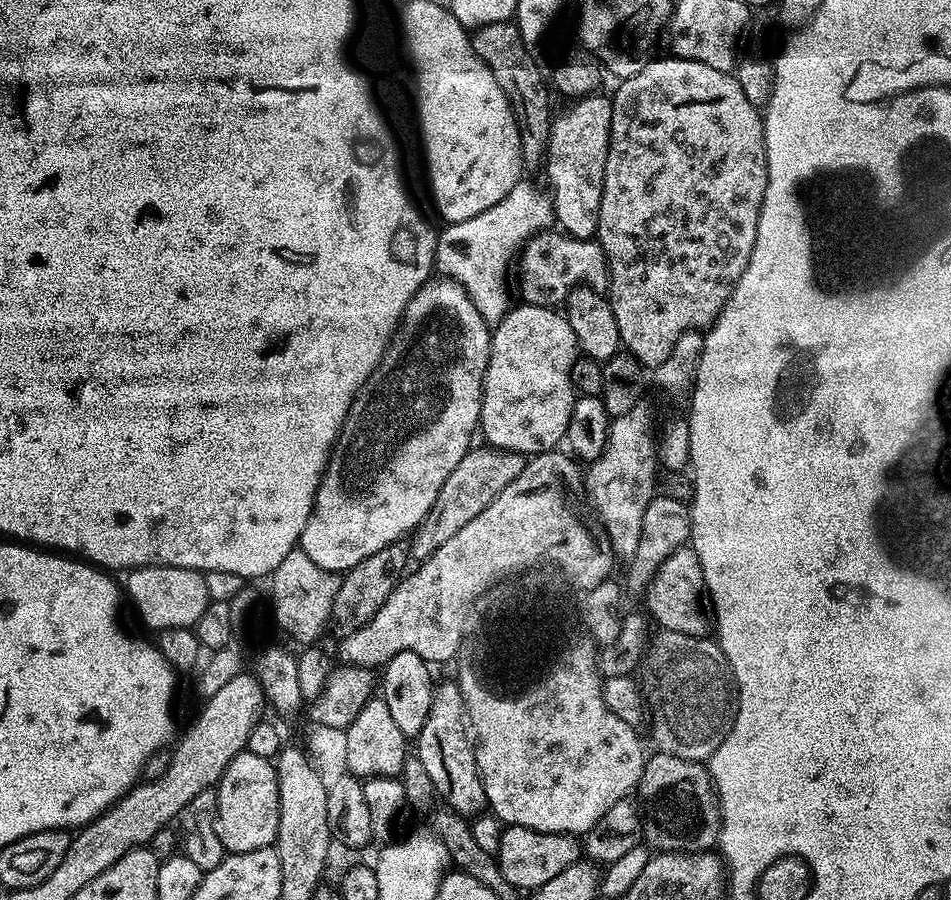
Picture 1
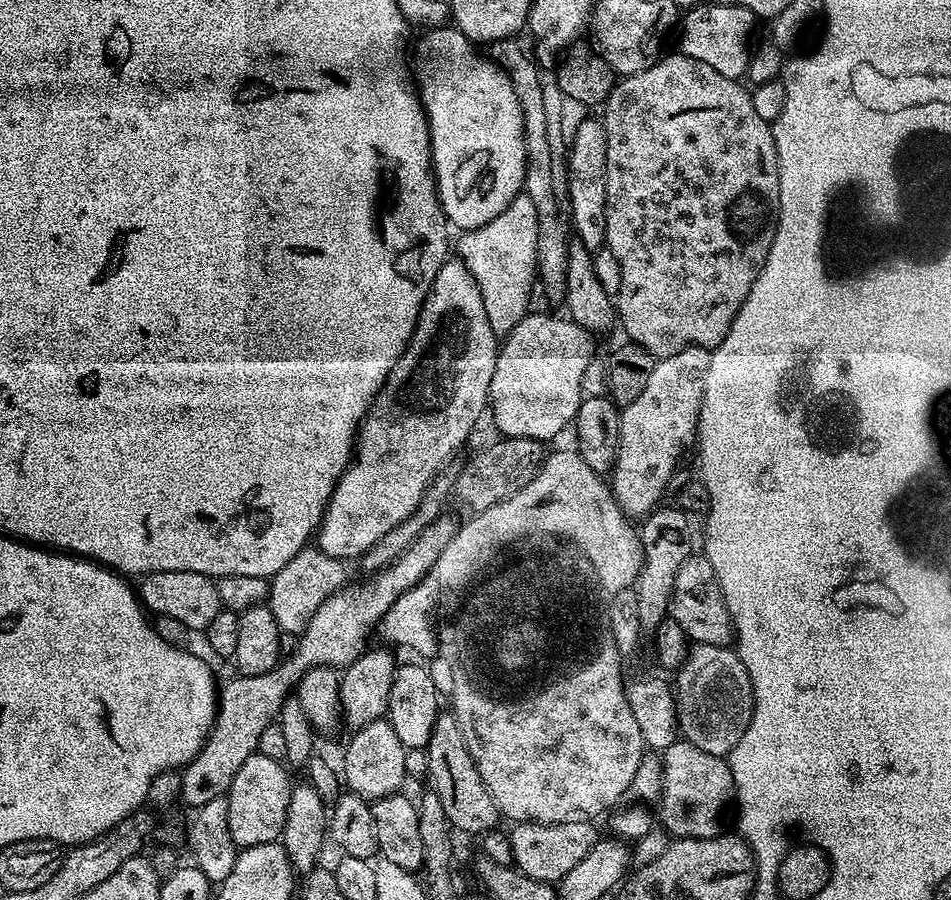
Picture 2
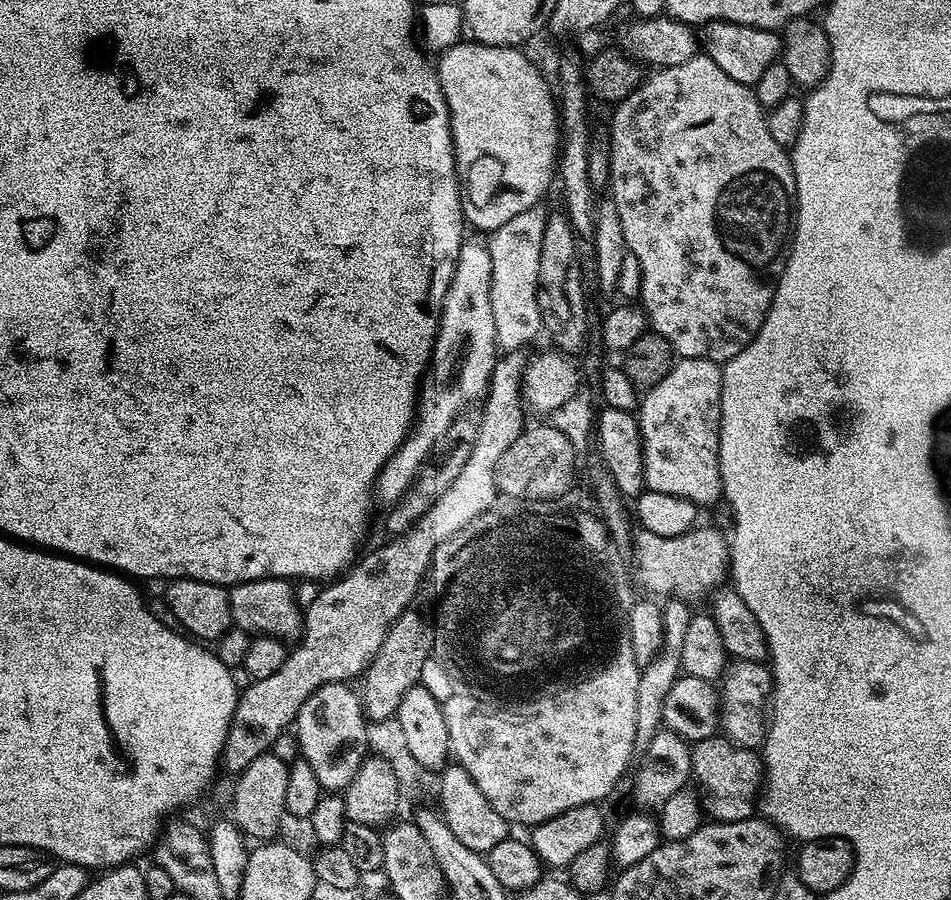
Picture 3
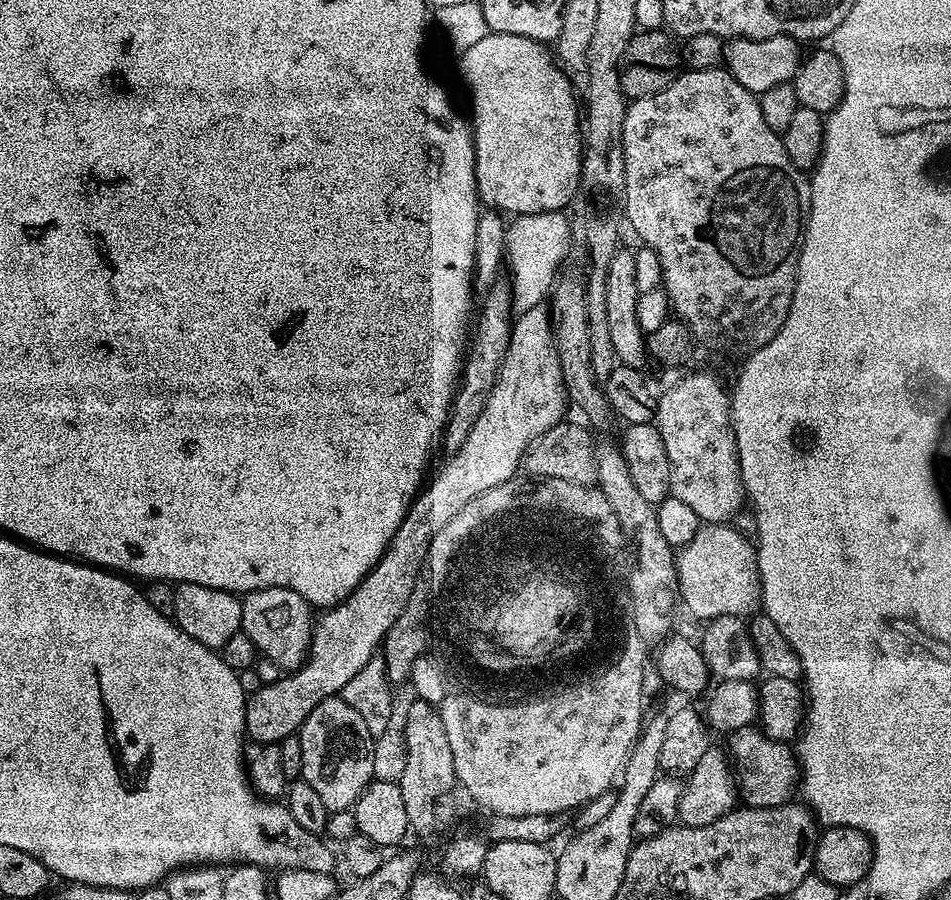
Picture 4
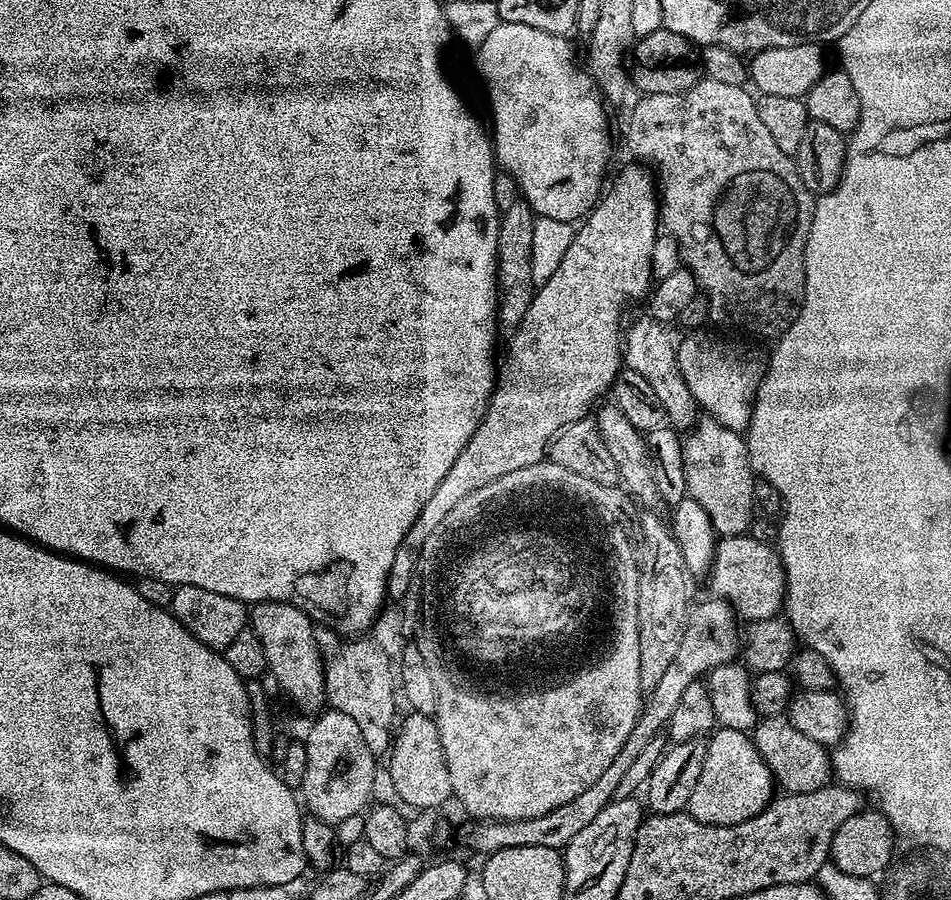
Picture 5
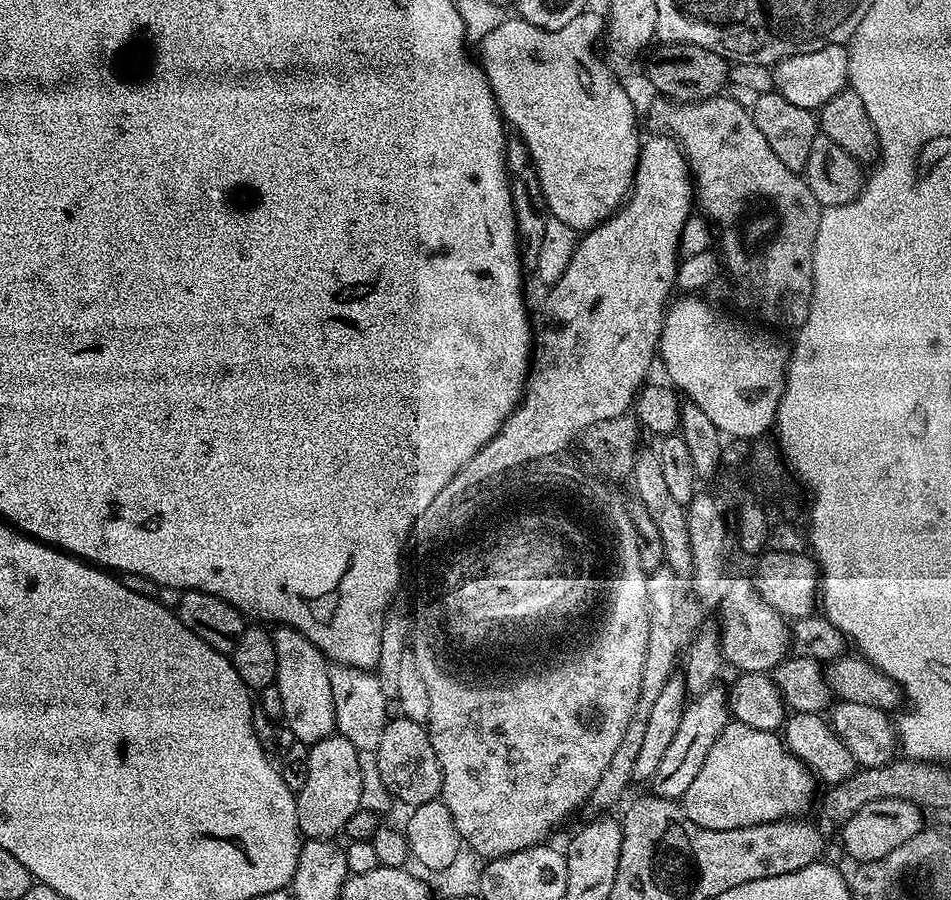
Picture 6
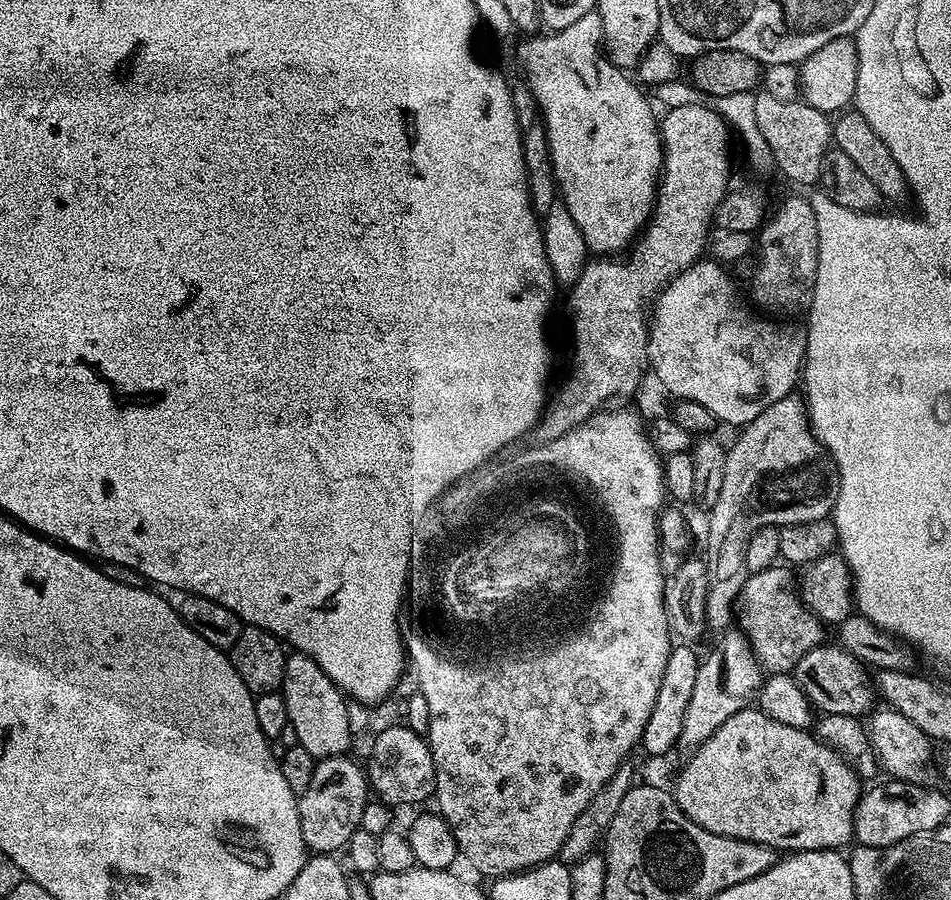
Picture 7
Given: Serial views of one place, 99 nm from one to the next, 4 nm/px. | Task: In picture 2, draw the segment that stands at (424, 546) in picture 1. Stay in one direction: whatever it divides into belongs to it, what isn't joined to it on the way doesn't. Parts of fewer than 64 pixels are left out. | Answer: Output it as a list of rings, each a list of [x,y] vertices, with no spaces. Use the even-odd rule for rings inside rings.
[[[507,438],[497,439],[497,444],[489,446],[485,452],[480,452],[468,465],[457,471],[456,482],[454,485],[455,499],[460,499],[466,507],[472,508],[473,513],[485,512],[490,506],[494,506],[500,500],[510,498],[540,468],[546,455],[546,448],[541,441],[531,440],[530,438]]]

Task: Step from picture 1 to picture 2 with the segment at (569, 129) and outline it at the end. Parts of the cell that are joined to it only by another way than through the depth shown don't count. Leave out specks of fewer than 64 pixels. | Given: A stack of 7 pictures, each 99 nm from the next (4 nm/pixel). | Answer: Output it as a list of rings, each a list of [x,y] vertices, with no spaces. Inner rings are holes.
[[[585,118],[577,136],[568,149],[566,157],[568,168],[568,206],[570,209],[570,224],[575,235],[588,249],[599,250],[606,244],[606,130],[599,119]]]

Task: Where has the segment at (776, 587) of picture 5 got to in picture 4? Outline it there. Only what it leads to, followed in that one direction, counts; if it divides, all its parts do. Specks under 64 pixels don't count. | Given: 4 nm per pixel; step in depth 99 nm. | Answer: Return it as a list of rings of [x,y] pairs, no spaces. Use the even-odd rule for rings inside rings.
[[[705,523],[703,526],[699,527],[697,532],[694,534],[692,539],[688,542],[687,545],[681,547],[679,551],[675,553],[675,566],[676,566],[676,587],[678,589],[679,599],[682,601],[682,604],[685,604],[688,607],[688,612],[692,616],[697,616],[698,619],[702,620],[701,622],[709,622],[720,615],[736,615],[738,617],[743,617],[744,612],[751,613],[752,607],[757,607],[758,604],[758,593],[760,591],[760,582],[759,577],[756,575],[756,549],[754,547],[753,541],[749,537],[744,536],[739,530],[734,526],[729,526],[727,523],[722,523],[718,525]]]

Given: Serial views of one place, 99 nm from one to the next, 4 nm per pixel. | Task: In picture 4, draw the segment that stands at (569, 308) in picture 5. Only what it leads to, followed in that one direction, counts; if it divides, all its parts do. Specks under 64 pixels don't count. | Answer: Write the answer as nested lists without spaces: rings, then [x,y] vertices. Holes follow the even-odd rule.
[[[547,307],[531,308],[515,317],[510,346],[506,350],[506,358],[502,358],[502,366],[498,370],[498,378],[494,382],[494,390],[460,449],[448,459],[448,465],[431,480],[430,483],[412,501],[411,508],[404,516],[404,521],[398,526],[394,538],[388,543],[382,558],[372,567],[371,572],[357,588],[344,599],[341,604],[321,611],[312,630],[312,645],[308,651],[308,661],[302,668],[297,668],[291,674],[281,675],[280,680],[273,684],[257,687],[257,692],[251,693],[244,709],[244,731],[249,741],[257,740],[257,745],[279,744],[288,736],[295,736],[306,722],[310,710],[318,706],[326,698],[340,694],[348,682],[373,656],[381,651],[388,631],[398,622],[402,610],[406,610],[406,602],[410,602],[410,594],[416,585],[416,579],[425,571],[428,559],[428,547],[438,534],[443,521],[458,511],[460,501],[468,500],[480,489],[492,487],[504,477],[512,478],[521,471],[522,461],[528,455],[528,449],[539,440],[546,430],[565,419],[563,372],[560,369],[560,358],[556,353],[556,344],[552,340],[552,321]]]

